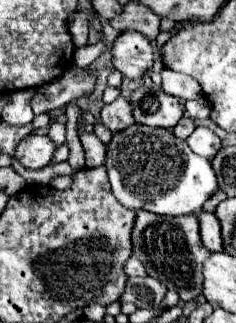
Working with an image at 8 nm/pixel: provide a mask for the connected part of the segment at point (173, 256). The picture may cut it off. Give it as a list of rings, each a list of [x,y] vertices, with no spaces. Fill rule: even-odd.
[[[137,210],[133,226],[133,256],[143,262],[151,278],[161,280],[169,290],[175,290],[181,300],[195,300],[203,290],[203,264],[209,258],[209,250],[201,244],[199,222],[195,214],[171,218],[157,216],[153,212]]]

